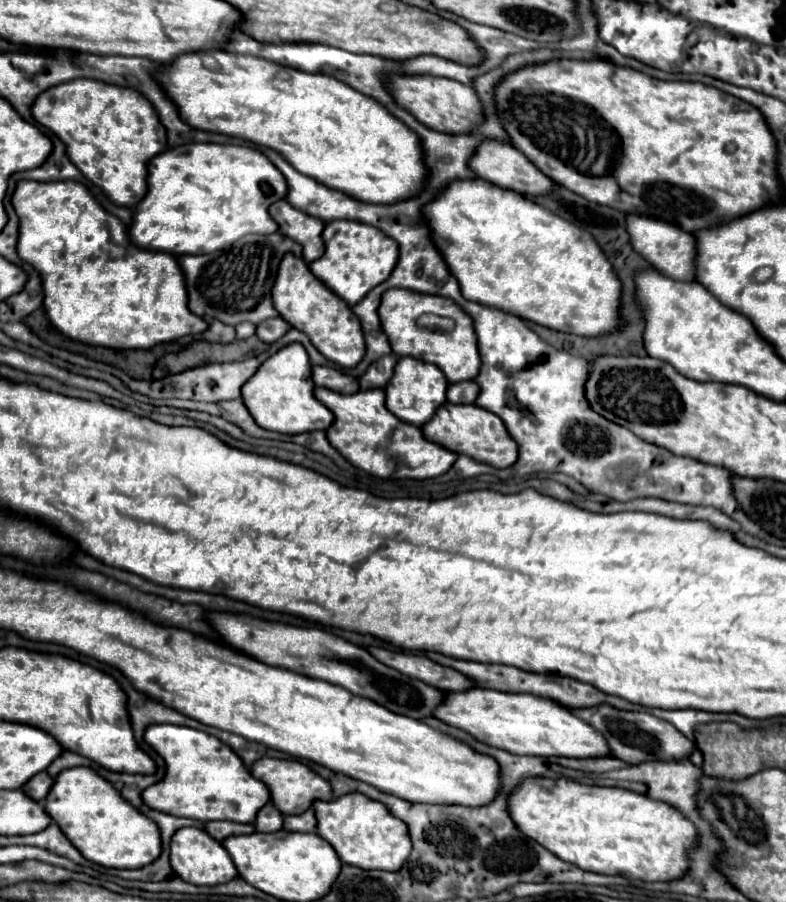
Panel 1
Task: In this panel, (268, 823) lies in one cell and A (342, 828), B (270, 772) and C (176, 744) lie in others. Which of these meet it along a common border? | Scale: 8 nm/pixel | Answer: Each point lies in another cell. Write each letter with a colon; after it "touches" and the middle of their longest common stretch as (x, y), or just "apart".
A: apart
B: touches (277, 808)
C: touches (259, 811)

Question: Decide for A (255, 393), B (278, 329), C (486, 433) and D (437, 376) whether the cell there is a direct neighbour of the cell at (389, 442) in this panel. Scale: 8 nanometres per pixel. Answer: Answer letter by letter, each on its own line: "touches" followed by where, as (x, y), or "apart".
A: touches (325, 407)
B: apart
C: touches (436, 443)
D: touches (396, 415)

